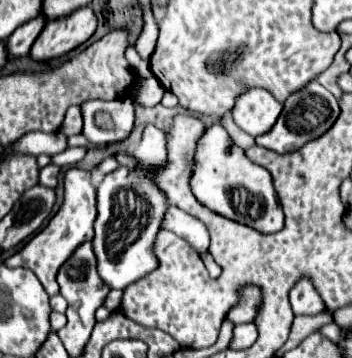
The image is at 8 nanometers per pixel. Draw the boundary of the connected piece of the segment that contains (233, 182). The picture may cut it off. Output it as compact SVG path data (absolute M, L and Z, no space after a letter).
M220 121L208 127L202 139L198 141L196 169L190 179L190 185L192 193L196 195L196 199L202 201L202 205L228 219L250 225L260 233L276 233L284 227L284 215L276 191L272 187L270 173L246 157L244 149L240 149L228 137Z

